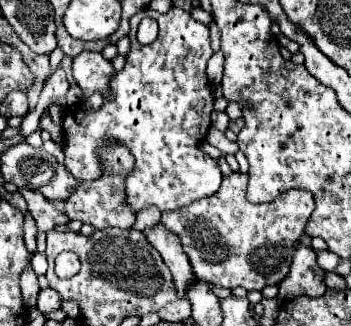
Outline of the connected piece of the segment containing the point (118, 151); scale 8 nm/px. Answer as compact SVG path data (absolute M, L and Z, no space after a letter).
M115 139L100 149L99 158L102 164L103 173L95 181L81 183L69 199L63 201L65 215L69 219L79 219L81 223L91 223L95 229L105 227L119 227L119 229L131 229L135 223L135 213L123 203L123 181L125 175L131 171L134 165L134 158L129 149L119 144Z

